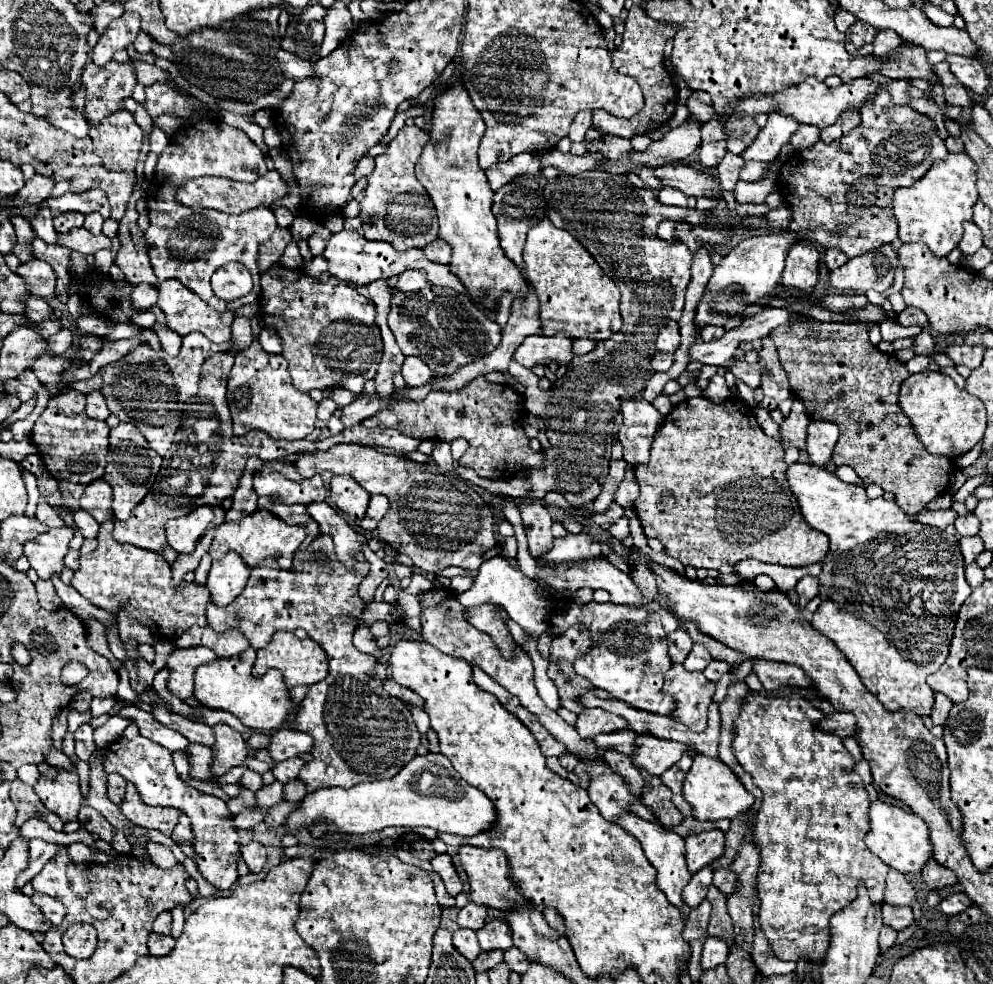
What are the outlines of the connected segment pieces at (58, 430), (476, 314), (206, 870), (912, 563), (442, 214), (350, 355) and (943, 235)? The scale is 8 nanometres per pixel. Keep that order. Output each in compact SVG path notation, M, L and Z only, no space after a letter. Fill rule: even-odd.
M75 389L49 399L47 409L37 419L33 433L33 445L37 445L47 471L59 481L65 505L79 509L79 495L91 483L103 477L109 451L109 425L99 419L91 419L85 413L85 393Z
M427 285L415 293L395 293L391 299L389 329L403 355L421 357L439 375L455 373L461 365L489 355L501 341L501 327L467 295L435 285Z
M117 739L111 745L111 751L115 755L105 755L105 771L107 773L119 773L129 783L133 783L143 797L147 805L159 805L159 807L175 807L181 809L191 819L193 829L193 849L195 849L195 863L199 873L207 883L211 883L219 891L229 891L233 883L237 881L237 857L239 857L239 835L235 825L229 825L229 809L225 801L199 793L197 789L187 787L183 781L179 781L179 775L175 771L173 759L169 749L145 739Z
M795 463L789 465L787 479L801 505L805 521L813 529L825 533L831 541L829 553L821 561L821 605L813 613L815 629L843 651L843 655L861 677L863 685L881 701L887 711L907 709L919 717L931 717L935 693L925 683L925 679L945 663L957 613L971 593L971 587L965 579L965 563L959 549L959 537L949 533L933 533L933 529L905 514L895 501L883 497L869 499L861 485L843 483L835 473L829 473L827 469Z
M453 83L433 99L429 143L417 161L415 175L437 209L439 237L453 249L449 267L473 299L481 303L481 297L485 297L485 307L495 307L505 291L511 291L515 297L527 293L527 281L499 247L497 221L491 213L493 191L485 171L477 163L477 149L483 133L485 123L473 107L467 91L461 83Z
M273 265L267 273L261 275L261 321L263 325L275 327L281 341L283 341L283 357L289 361L289 373L293 379L293 385L299 391L311 391L311 389L331 389L331 387L345 387L353 393L361 393L365 381L373 379L383 355L383 341L379 327L375 325L375 305L369 303L367 297L359 295L355 287L329 279L327 283L321 283L319 279L313 279L297 269L285 269L281 265Z
M965 151L947 153L947 159L935 161L921 181L895 191L893 211L899 225L899 239L903 243L921 241L933 251L933 255L947 257L959 245L963 223L971 219L977 199L973 159Z

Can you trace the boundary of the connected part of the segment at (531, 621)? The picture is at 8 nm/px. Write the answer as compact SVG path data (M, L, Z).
M497 555L497 557L491 557L487 561L483 561L483 565L479 567L477 575L475 575L475 583L469 591L457 595L457 601L463 605L463 607L475 607L475 605L483 605L483 603L495 603L499 607L503 607L509 617L521 625L521 629L525 631L525 635L529 635L529 641L521 643L521 651L523 653L529 653L531 661L533 661L533 667L535 667L535 687L537 687L537 693L539 697L545 701L545 705L553 711L557 711L561 705L559 705L559 695L557 695L557 687L553 685L553 681L549 679L547 675L547 667L549 667L549 661L545 657L541 657L539 649L537 649L537 639L549 629L549 617L555 609L555 603L553 603L553 597L551 593L547 593L545 589L541 589L533 579L525 577L517 567L513 567L505 557Z

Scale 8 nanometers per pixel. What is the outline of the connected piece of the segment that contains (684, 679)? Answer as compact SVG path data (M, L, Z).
M673 663L665 673L663 691L673 695L677 709L673 713L675 721L685 723L693 731L703 731L707 723L707 707L715 693L715 683L705 679L703 673L691 673L683 663Z

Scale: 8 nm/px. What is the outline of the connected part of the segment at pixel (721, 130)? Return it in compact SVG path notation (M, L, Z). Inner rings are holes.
M709 121L701 125L701 137L705 143L709 141L725 141L725 125L721 121Z

